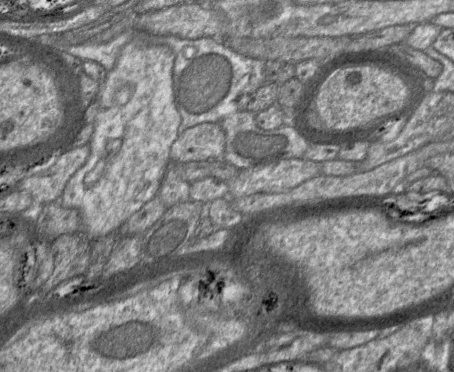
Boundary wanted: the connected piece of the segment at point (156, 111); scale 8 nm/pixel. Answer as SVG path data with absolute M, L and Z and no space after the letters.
M133 38L126 44L116 61L114 68L108 72L105 80L100 82L99 89L99 111L94 120L94 132L90 145L90 156L86 163L79 168L68 180L63 193L59 199L61 206L64 208L72 208L79 211L82 220L82 231L90 241L92 238L99 238L117 231L123 222L125 222L132 214L138 211L145 203L157 196L161 183L170 163L170 150L172 144L179 136L178 128L181 123L181 116L176 107L173 88L173 66L175 54L165 45L149 44L144 39Z

